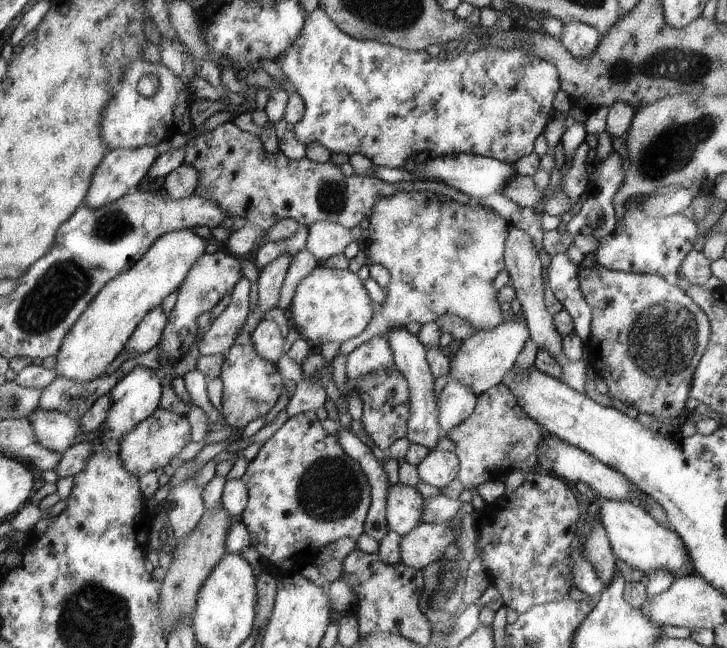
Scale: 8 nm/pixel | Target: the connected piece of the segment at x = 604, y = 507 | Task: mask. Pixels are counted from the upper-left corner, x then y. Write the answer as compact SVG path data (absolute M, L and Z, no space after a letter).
M599 499L600 524L606 530L612 550L618 559L645 574L659 571L660 568L672 572L676 577L695 573L695 566L691 560L691 554L688 553L687 545L670 525L660 524L651 513L648 513L639 504Z

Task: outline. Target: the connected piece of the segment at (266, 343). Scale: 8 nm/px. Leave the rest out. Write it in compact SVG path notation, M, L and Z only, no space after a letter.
M262 320L254 330L252 330L252 341L255 348L264 360L277 364L278 360L284 356L284 338L282 332L274 320Z

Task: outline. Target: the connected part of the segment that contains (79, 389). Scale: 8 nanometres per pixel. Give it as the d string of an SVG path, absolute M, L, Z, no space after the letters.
M158 347L152 348L148 353L142 354L132 360L126 360L112 376L102 376L90 382L77 382L76 380L68 380L64 376L56 376L56 379L47 387L43 389L43 398L40 400L39 409L43 411L57 411L60 413L66 413L67 416L75 417L79 420L91 407L98 398L109 394L112 388L118 384L118 382L134 370L136 366L143 365L146 368L152 368L152 370L160 370L163 368L163 363L158 359L159 352Z

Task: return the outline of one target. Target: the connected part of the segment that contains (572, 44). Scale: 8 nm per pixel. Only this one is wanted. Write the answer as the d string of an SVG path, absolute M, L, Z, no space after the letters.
M580 22L564 25L560 43L576 58L588 58L599 50L600 40L603 39L598 29Z

